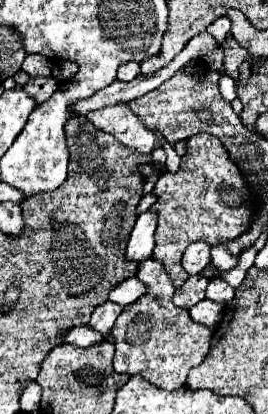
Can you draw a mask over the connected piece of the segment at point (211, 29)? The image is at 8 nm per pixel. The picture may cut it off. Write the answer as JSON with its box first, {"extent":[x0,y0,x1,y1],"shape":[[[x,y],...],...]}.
{"extent":[207,16,231,44],"shape":[[[227,16],[217,18],[213,24],[207,26],[207,32],[209,32],[219,44],[223,44],[223,42],[229,38],[229,32],[231,32],[231,22],[229,22],[229,18],[227,18]]]}

